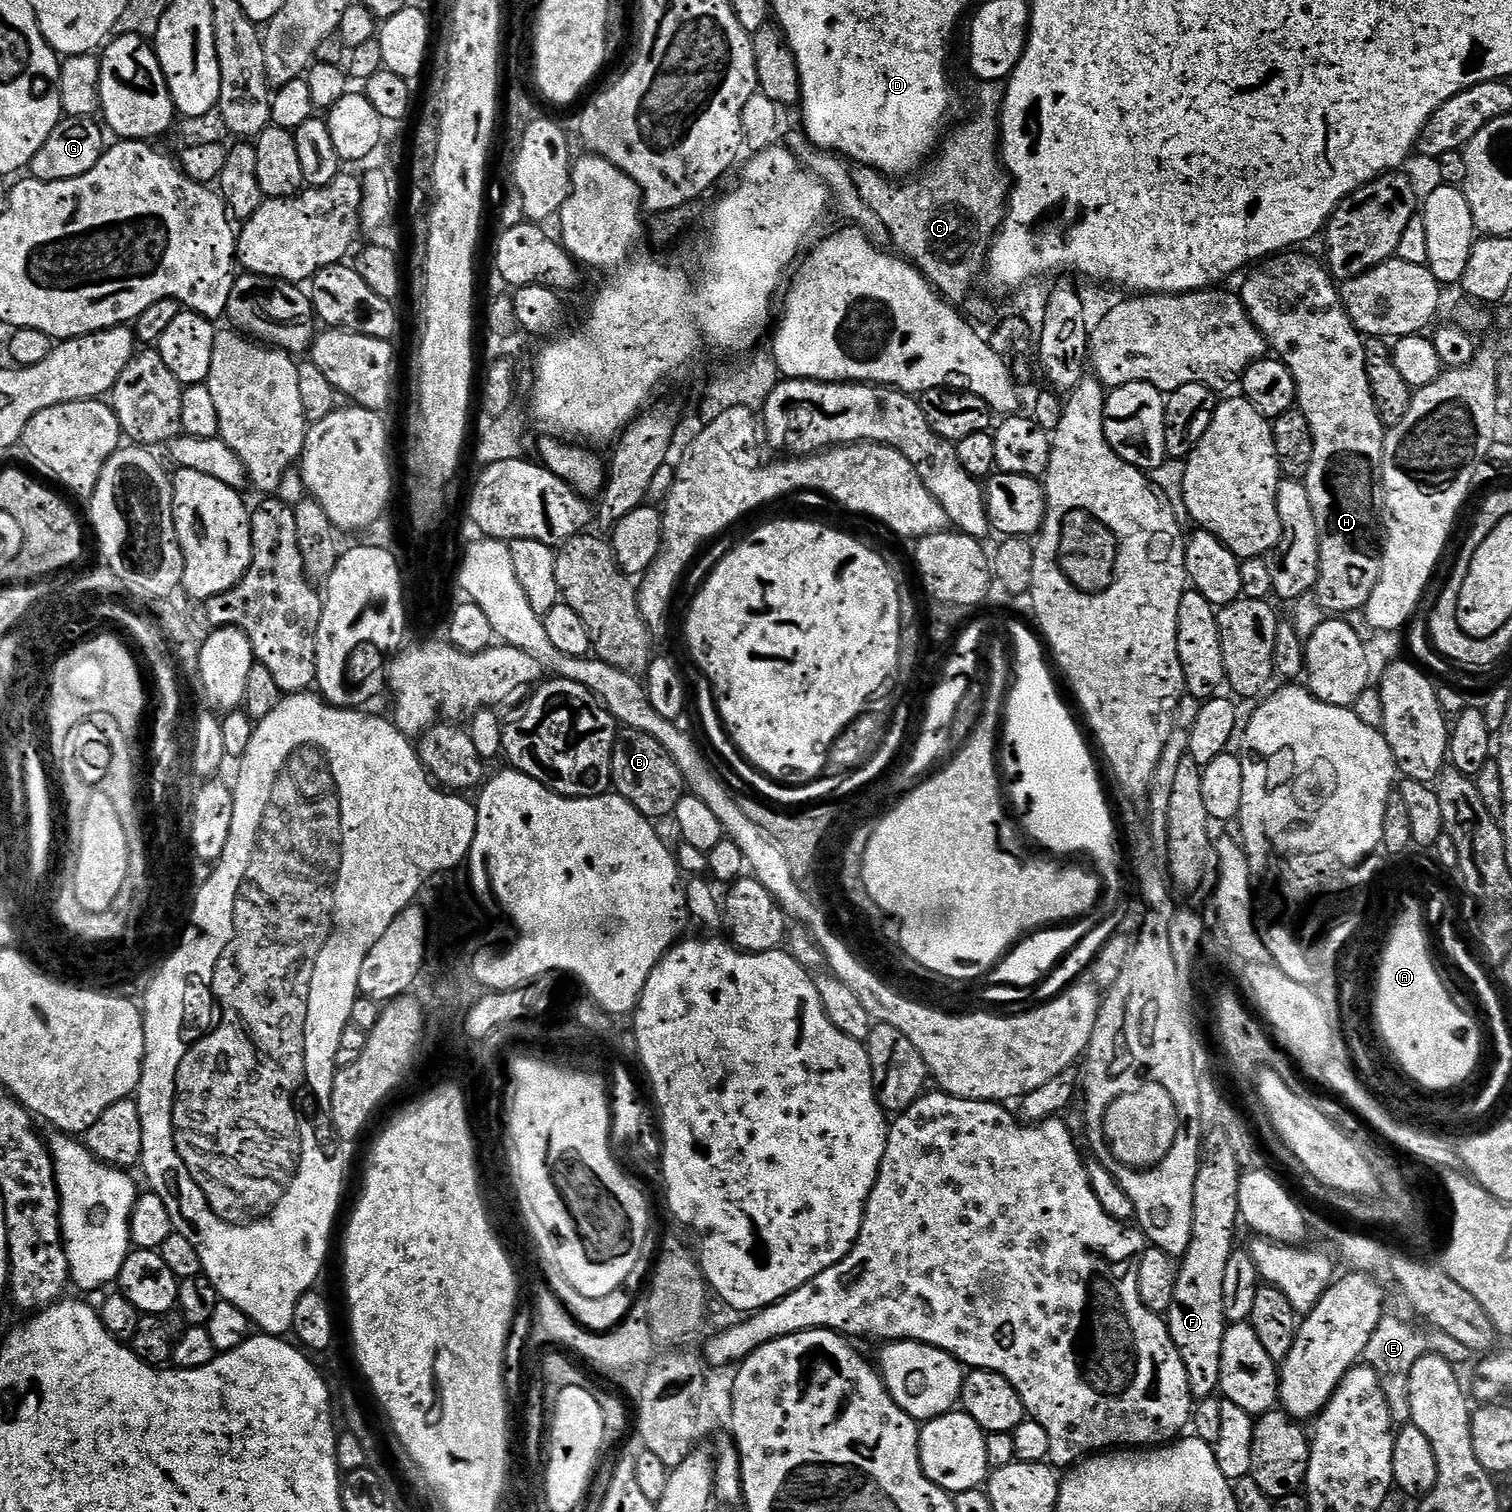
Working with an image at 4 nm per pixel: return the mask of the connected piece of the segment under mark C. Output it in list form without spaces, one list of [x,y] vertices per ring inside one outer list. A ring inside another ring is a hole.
[[[990,79],[975,81],[974,100],[976,108],[974,114],[964,121],[949,137],[943,139],[940,146],[942,158],[935,166],[928,178],[916,184],[892,181],[876,168],[855,163],[850,174],[860,197],[888,227],[894,248],[909,263],[914,263],[940,294],[949,301],[960,302],[968,296],[970,287],[981,276],[987,265],[987,253],[991,241],[1007,216],[1007,209],[1011,195],[1011,177],[1008,175],[1000,148],[1000,118],[1004,108],[1005,94],[1008,92],[1007,81]]]

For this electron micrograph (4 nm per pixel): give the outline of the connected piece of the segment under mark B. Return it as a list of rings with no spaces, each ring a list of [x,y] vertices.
[[[624,730],[619,733],[612,755],[612,788],[615,795],[629,800],[643,816],[659,822],[663,816],[671,817],[678,802],[686,795],[686,785],[678,762],[666,754],[662,742],[650,738],[650,734]]]

